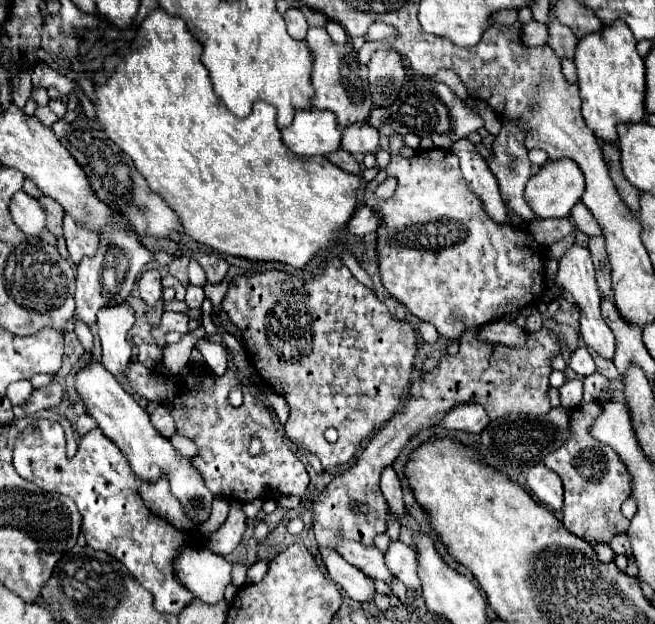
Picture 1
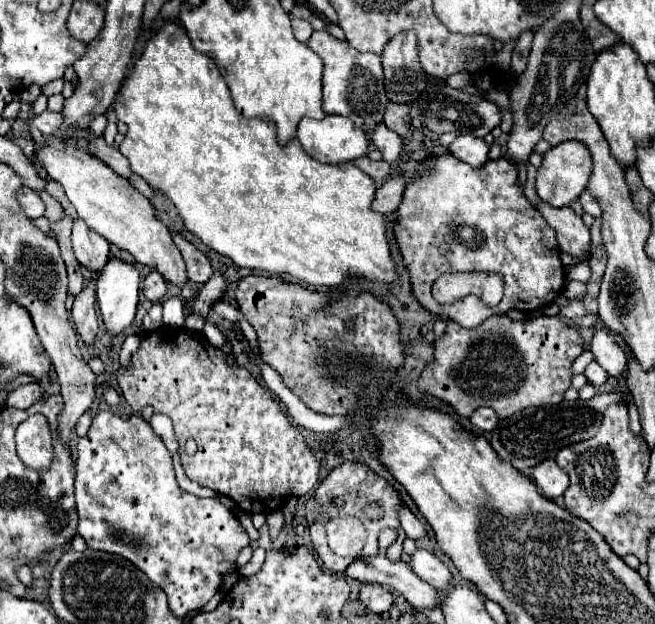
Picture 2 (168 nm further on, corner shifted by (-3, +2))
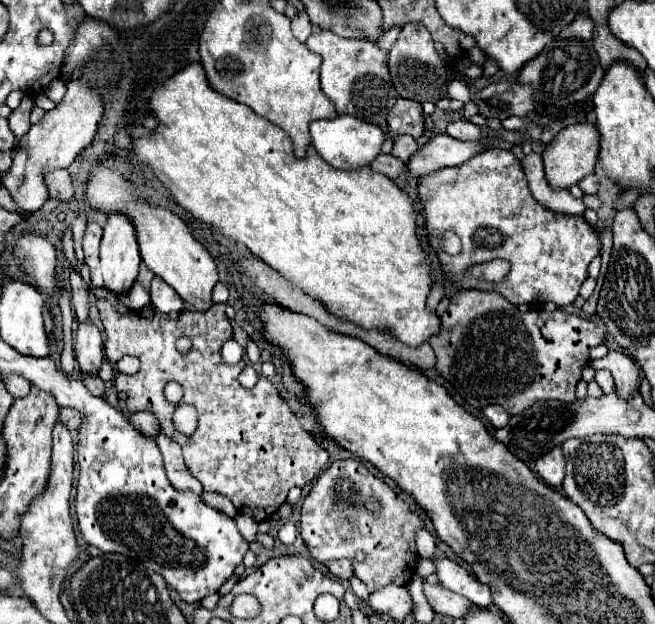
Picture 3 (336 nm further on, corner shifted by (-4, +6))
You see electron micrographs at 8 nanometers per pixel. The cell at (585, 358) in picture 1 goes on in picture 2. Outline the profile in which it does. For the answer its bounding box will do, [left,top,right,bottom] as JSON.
[584,360,608,386]

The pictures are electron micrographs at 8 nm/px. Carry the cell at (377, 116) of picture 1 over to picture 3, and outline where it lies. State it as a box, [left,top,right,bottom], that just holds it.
[387,98,425,138]

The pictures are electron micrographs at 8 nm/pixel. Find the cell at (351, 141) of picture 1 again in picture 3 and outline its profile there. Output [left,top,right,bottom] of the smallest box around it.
[393,136,417,164]

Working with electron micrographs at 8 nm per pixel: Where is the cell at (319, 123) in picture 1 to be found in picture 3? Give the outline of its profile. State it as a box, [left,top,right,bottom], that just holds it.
[311,114,385,170]

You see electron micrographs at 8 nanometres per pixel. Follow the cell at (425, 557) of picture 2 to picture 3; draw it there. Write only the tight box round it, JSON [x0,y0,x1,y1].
[435,558,493,606]

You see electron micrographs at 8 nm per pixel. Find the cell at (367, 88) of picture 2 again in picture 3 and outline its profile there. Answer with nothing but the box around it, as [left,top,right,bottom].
[307,32,397,126]

